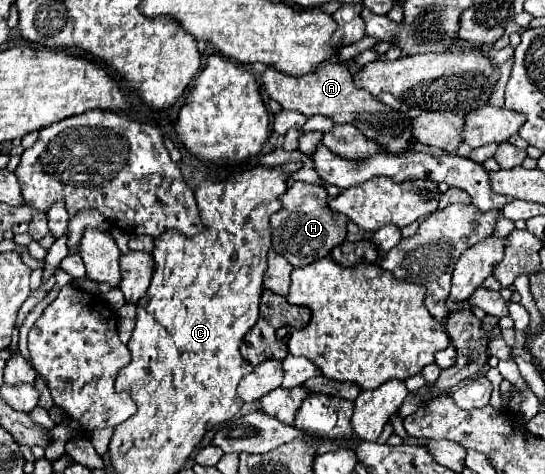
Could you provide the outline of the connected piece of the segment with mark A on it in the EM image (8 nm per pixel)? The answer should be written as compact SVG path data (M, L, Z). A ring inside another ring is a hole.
M325 61L319 65L319 69L303 77L291 77L287 73L277 71L273 65L267 65L265 71L261 73L261 81L263 81L263 89L267 91L267 95L279 101L283 109L301 111L307 117L315 113L329 115L335 123L355 123L357 129L365 133L365 137L385 145L387 149L393 149L393 153L407 149L413 141L411 117L405 115L405 107L395 111L383 105L379 99L375 99L369 91L357 89L353 85L353 73L343 63Z

